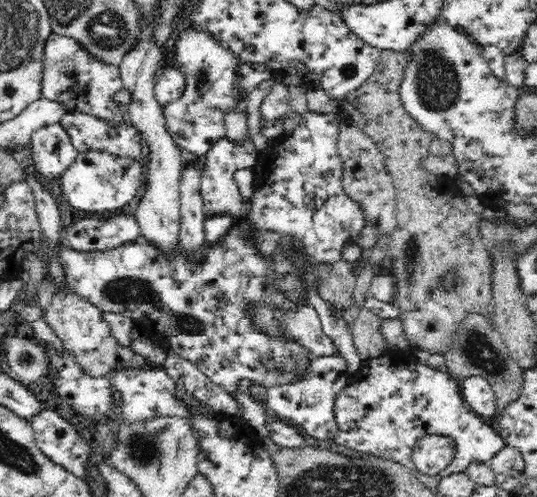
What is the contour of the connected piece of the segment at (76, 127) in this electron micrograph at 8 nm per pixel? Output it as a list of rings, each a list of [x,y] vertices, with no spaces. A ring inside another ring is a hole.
[[[74,111],[65,113],[62,119],[60,124],[69,134],[73,145],[75,145],[79,153],[91,148],[138,161],[143,158],[143,150],[150,144],[147,135],[143,135],[143,132],[135,127],[135,124],[129,120],[129,117],[126,117],[125,120],[121,118],[119,120],[115,118],[106,120],[105,118],[99,118],[97,115]]]

